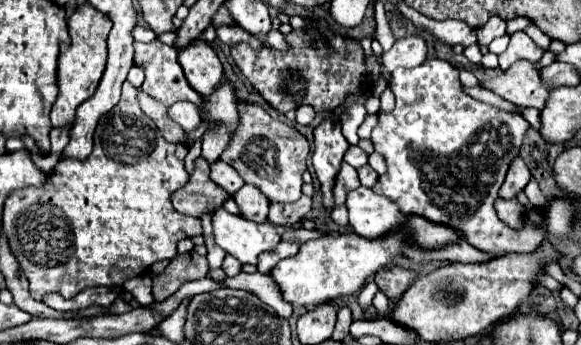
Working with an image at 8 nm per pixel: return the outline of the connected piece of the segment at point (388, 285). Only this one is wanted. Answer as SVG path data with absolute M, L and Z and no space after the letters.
M390 267L388 271L378 271L374 281L380 287L380 291L386 293L386 297L396 305L400 301L400 297L404 295L404 291L408 289L408 285L416 277L418 277L416 271L402 269L402 267Z

